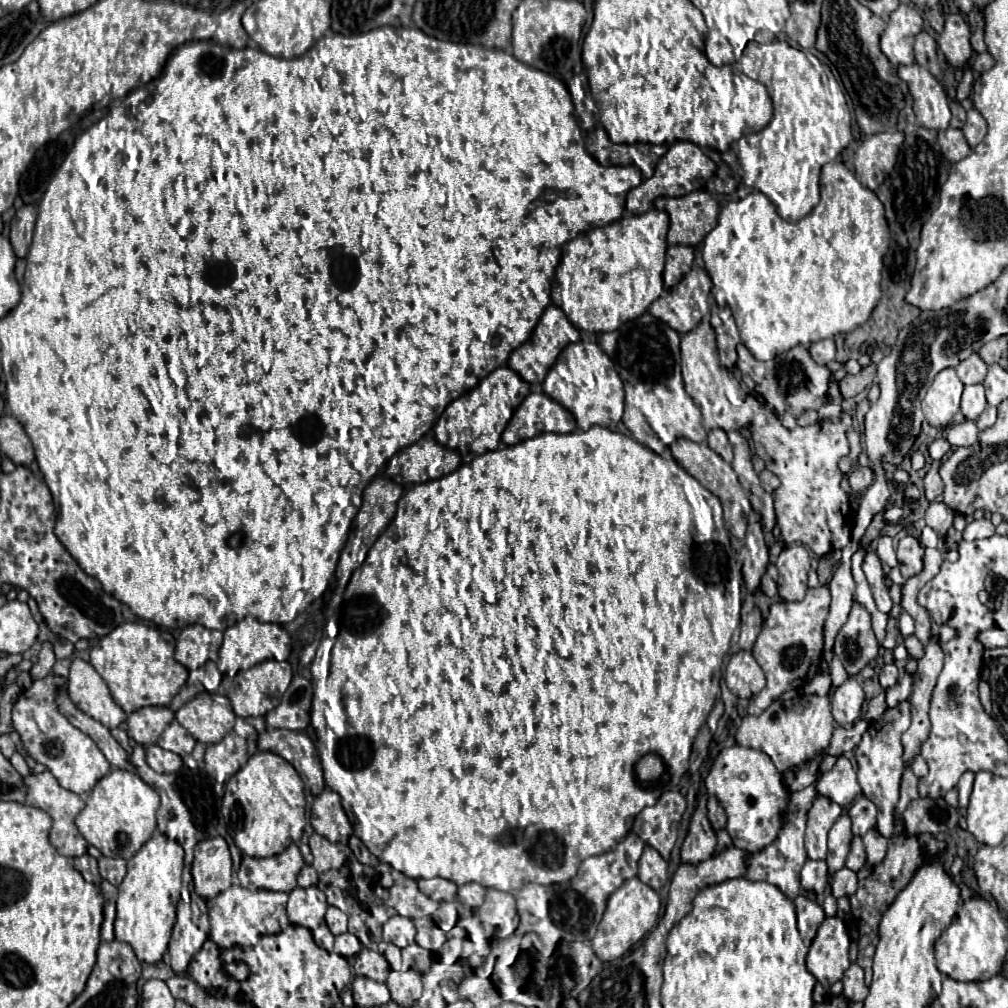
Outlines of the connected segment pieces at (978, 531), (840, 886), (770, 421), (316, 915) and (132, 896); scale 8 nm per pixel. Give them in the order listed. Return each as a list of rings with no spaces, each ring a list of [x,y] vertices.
[[[981,518],[981,520],[973,520],[967,524],[967,528],[963,530],[963,540],[977,540],[977,538],[989,538],[993,536],[995,526],[991,524],[991,520]]]
[[[841,868],[831,878],[831,890],[833,890],[835,898],[855,894],[855,890],[857,890],[857,874],[853,870],[849,870],[849,868]]]
[[[709,318],[689,334],[681,336],[681,368],[685,390],[701,410],[705,428],[721,428],[729,432],[749,426],[755,454],[765,460],[767,470],[779,476],[783,488],[773,492],[777,526],[781,530],[779,538],[785,544],[805,544],[817,556],[845,547],[851,540],[853,520],[849,518],[853,518],[853,512],[849,508],[847,492],[839,486],[843,474],[837,464],[849,454],[847,432],[853,430],[851,416],[843,414],[839,422],[817,420],[805,428],[797,426],[795,430],[787,430],[775,412],[765,412],[763,404],[755,396],[741,390],[733,374],[725,374],[727,370],[719,362],[715,332]]]
[[[317,886],[295,888],[289,892],[287,916],[291,924],[315,930],[323,922],[325,910],[327,910],[327,900]]]
[[[155,832],[149,842],[127,862],[127,876],[119,884],[117,894],[117,918],[115,918],[115,940],[131,944],[135,956],[141,962],[157,964],[171,938],[175,924],[175,906],[181,892],[181,872],[183,872],[183,848]]]

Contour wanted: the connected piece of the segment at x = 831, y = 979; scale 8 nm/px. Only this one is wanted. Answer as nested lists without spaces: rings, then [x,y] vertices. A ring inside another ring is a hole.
[[[825,918],[807,954],[807,970],[829,990],[849,968],[849,934],[841,918]]]

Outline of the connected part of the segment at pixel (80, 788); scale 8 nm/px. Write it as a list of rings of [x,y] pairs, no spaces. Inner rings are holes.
[[[49,674],[41,680],[35,680],[29,690],[23,690],[13,706],[13,730],[19,734],[19,740],[27,754],[37,762],[43,764],[57,782],[79,794],[85,796],[93,790],[93,786],[111,770],[107,758],[97,748],[97,744],[79,728],[75,728],[57,708],[57,694],[59,690],[65,690],[67,678]]]

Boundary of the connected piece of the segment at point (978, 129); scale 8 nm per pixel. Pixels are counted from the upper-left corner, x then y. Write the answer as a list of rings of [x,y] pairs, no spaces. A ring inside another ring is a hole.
[[[971,108],[967,112],[967,122],[963,126],[963,134],[965,134],[965,138],[967,138],[971,148],[977,146],[985,138],[985,134],[987,134],[987,122],[975,108]]]

